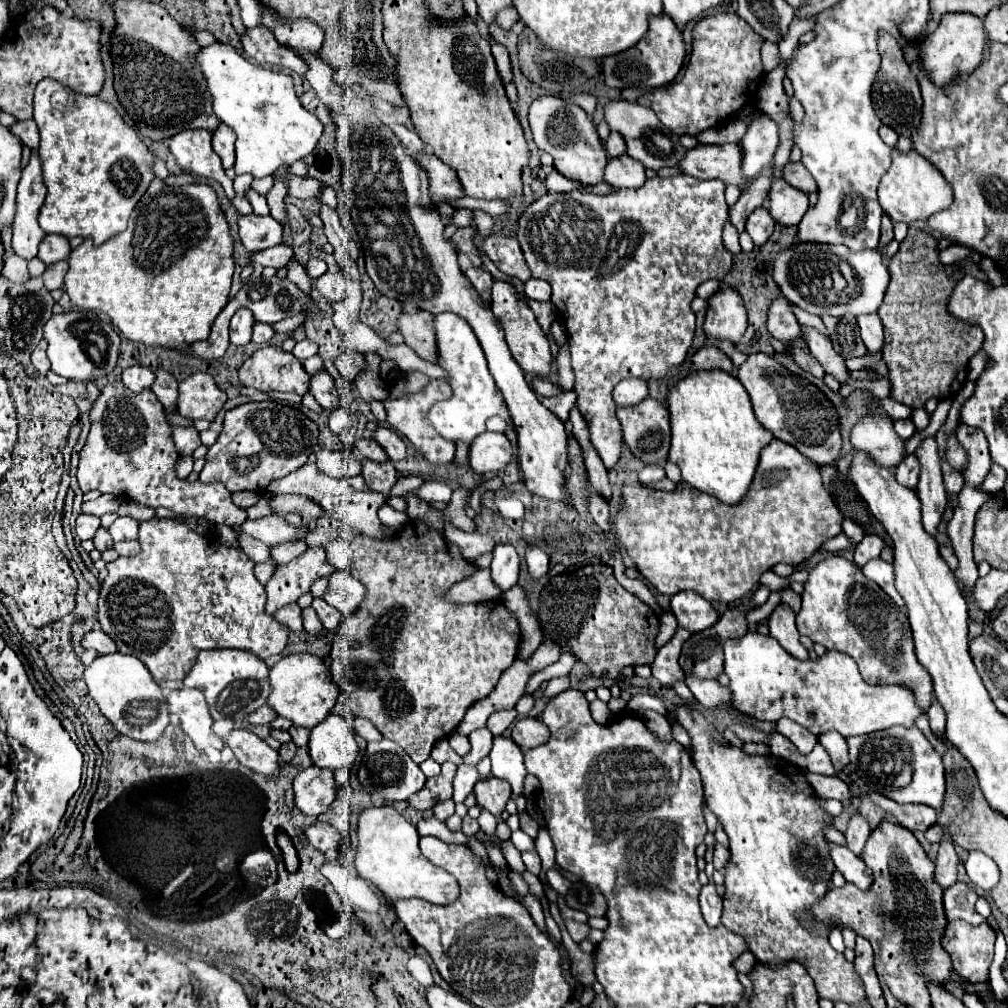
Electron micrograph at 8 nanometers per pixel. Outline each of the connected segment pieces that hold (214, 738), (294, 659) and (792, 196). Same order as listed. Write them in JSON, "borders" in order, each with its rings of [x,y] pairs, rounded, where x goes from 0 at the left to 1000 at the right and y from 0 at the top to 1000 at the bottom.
{"borders":[[[[191,683],[172,685],[166,690],[166,696],[168,696],[168,704],[178,710],[184,728],[193,736],[195,744],[203,744],[207,740],[215,744],[223,742],[221,734],[209,722],[211,714],[207,710],[207,700],[199,685],[191,685]]],[[[293,647],[287,651],[281,651],[269,665],[267,665],[267,677],[269,677],[269,690],[267,700],[281,712],[287,712],[293,720],[301,722],[313,722],[318,714],[322,714],[336,690],[334,681],[328,675],[326,661],[311,649],[305,647]]],[[[771,175],[765,185],[761,204],[769,220],[779,224],[791,224],[803,206],[803,198],[799,190],[793,190]]]]}

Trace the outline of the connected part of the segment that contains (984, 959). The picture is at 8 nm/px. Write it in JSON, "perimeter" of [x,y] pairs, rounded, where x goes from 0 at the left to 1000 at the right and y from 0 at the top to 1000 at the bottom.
{"perimeter":[[[945,913],[938,921],[938,931],[936,931],[938,944],[943,948],[945,954],[945,964],[957,970],[963,976],[971,974],[981,974],[981,958],[985,954],[985,938],[987,938],[987,925],[979,915],[973,915],[971,919],[963,919],[957,913]]]}

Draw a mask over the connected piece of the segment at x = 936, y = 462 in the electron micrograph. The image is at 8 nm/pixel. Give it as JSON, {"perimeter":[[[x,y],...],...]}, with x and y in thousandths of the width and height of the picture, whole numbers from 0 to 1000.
{"perimeter":[[[928,433],[918,435],[906,450],[914,454],[914,474],[910,480],[910,492],[916,500],[916,522],[924,532],[928,532],[936,506],[939,504],[939,488],[936,482],[934,454]]]}

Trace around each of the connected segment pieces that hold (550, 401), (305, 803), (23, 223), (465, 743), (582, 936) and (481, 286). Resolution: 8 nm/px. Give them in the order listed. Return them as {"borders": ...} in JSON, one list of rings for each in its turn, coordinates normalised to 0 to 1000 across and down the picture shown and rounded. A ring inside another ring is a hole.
{"borders":[[[[564,387],[564,389],[557,389],[553,393],[547,393],[547,395],[537,395],[539,403],[545,405],[547,409],[551,409],[559,419],[563,419],[564,415],[564,407],[568,405],[570,401],[570,387]]],[[[307,760],[291,774],[293,800],[307,810],[320,808],[334,790],[334,776],[328,764]]],[[[31,153],[29,165],[23,169],[21,181],[17,185],[17,208],[13,216],[13,236],[11,246],[17,254],[31,258],[37,254],[37,244],[45,230],[41,228],[37,214],[45,198],[45,185],[41,177],[39,153]]],[[[451,726],[445,730],[445,738],[457,752],[461,752],[461,748],[465,748],[465,732],[463,730],[457,730],[455,726]]],[[[568,914],[568,919],[565,915],[562,915],[562,921],[564,925],[566,931],[572,936],[576,936],[580,933],[586,923],[586,920],[583,916],[574,916]]],[[[465,266],[461,270],[463,278],[471,284],[471,288],[475,290],[475,294],[479,298],[487,298],[487,284],[489,284],[489,274],[483,270],[483,268],[477,268],[477,266]]]]}

